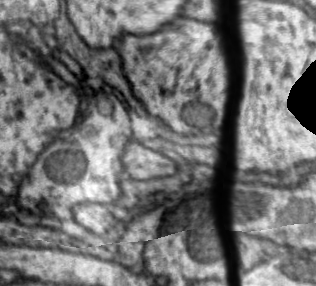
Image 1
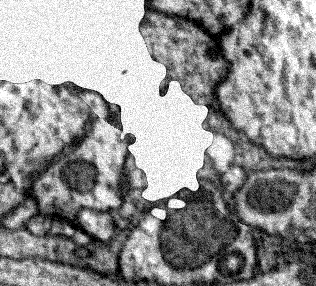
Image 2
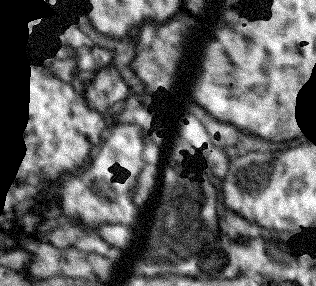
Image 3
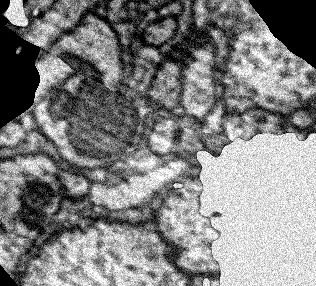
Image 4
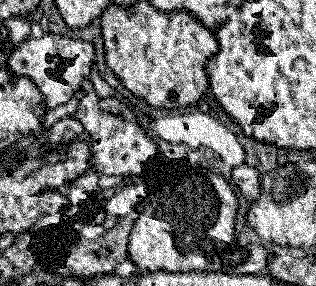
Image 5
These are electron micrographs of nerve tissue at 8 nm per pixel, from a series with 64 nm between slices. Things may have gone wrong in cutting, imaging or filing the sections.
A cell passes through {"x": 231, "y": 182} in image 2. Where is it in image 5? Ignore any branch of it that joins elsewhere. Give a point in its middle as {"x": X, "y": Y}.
{"x": 248, "y": 180}

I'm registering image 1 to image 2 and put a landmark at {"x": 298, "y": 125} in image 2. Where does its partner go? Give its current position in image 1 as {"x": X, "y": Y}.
{"x": 269, "y": 134}

